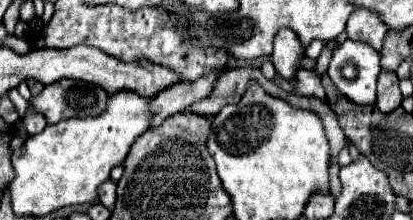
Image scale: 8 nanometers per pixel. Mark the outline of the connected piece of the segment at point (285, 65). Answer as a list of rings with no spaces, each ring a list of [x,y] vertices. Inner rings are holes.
[[[280,30],[278,36],[274,38],[274,54],[272,54],[272,64],[276,72],[284,78],[290,80],[296,74],[298,62],[304,58],[302,44],[298,42],[298,36],[292,30]]]

